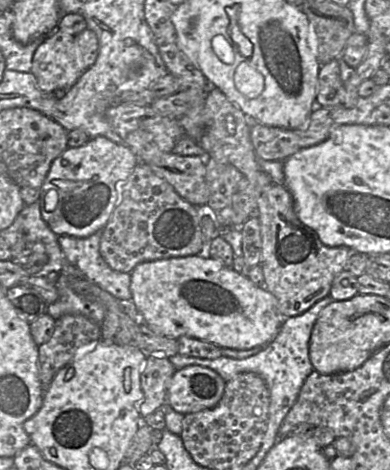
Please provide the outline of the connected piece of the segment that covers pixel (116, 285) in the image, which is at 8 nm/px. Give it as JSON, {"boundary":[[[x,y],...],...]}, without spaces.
{"boundary":[[[102,230],[86,238],[59,235],[58,243],[65,261],[76,266],[84,275],[105,291],[121,300],[131,300],[131,273],[113,270],[100,254]]]}

